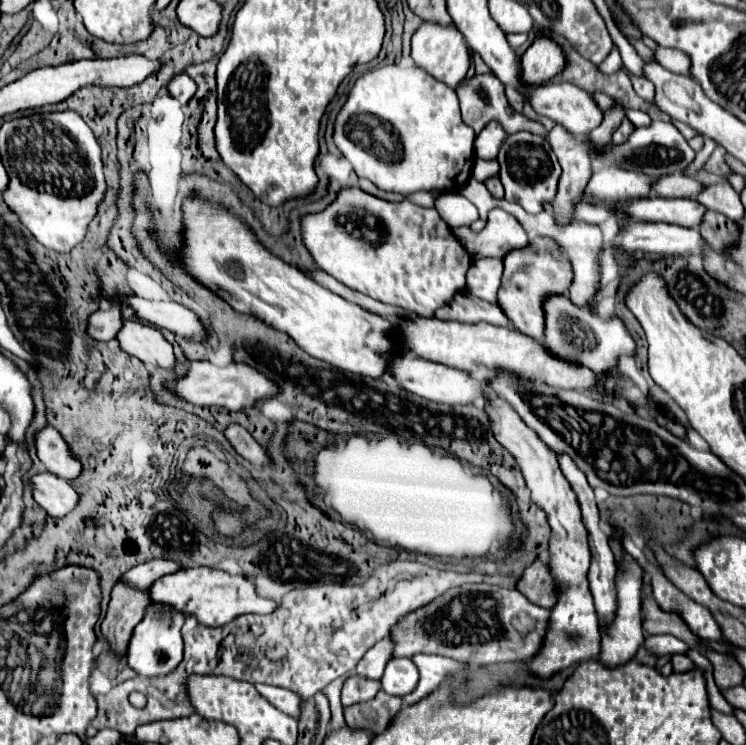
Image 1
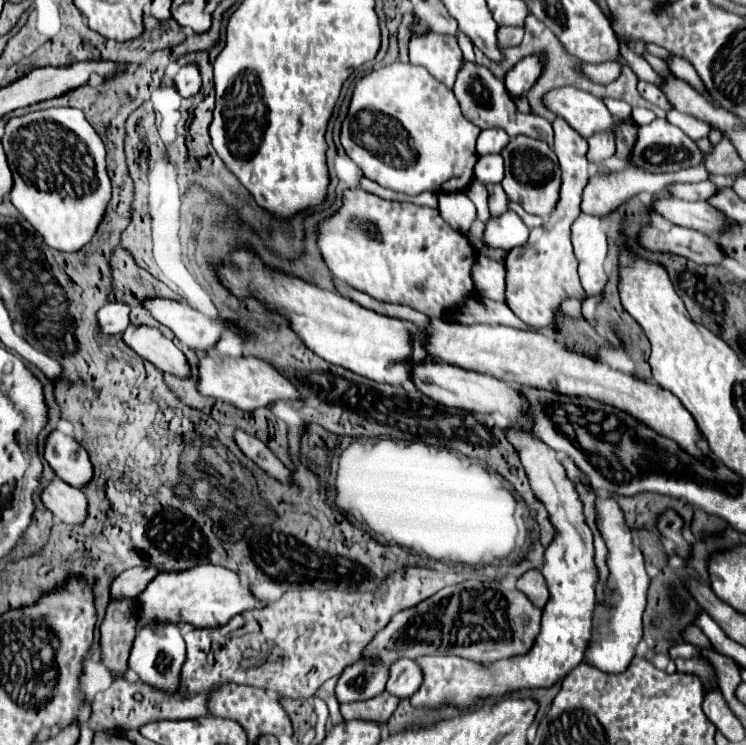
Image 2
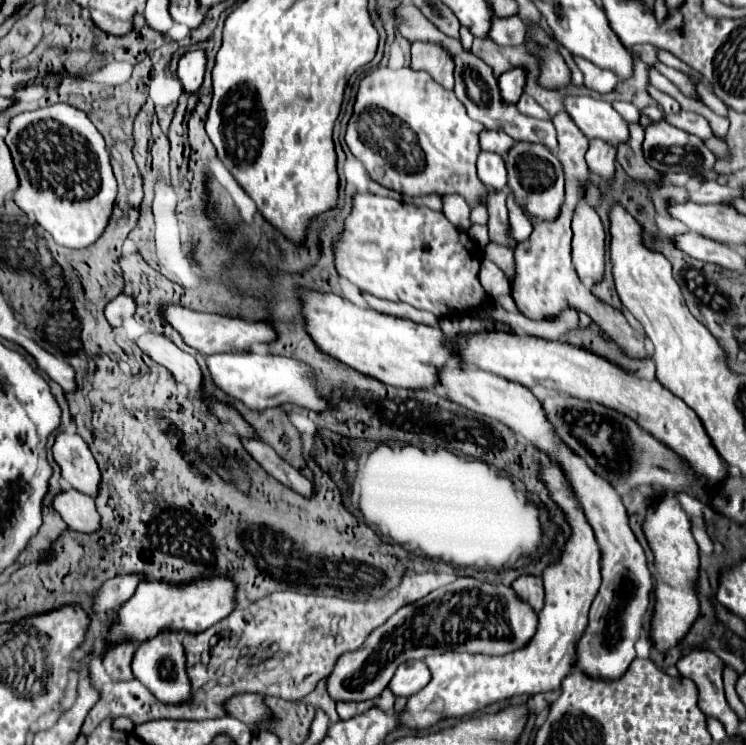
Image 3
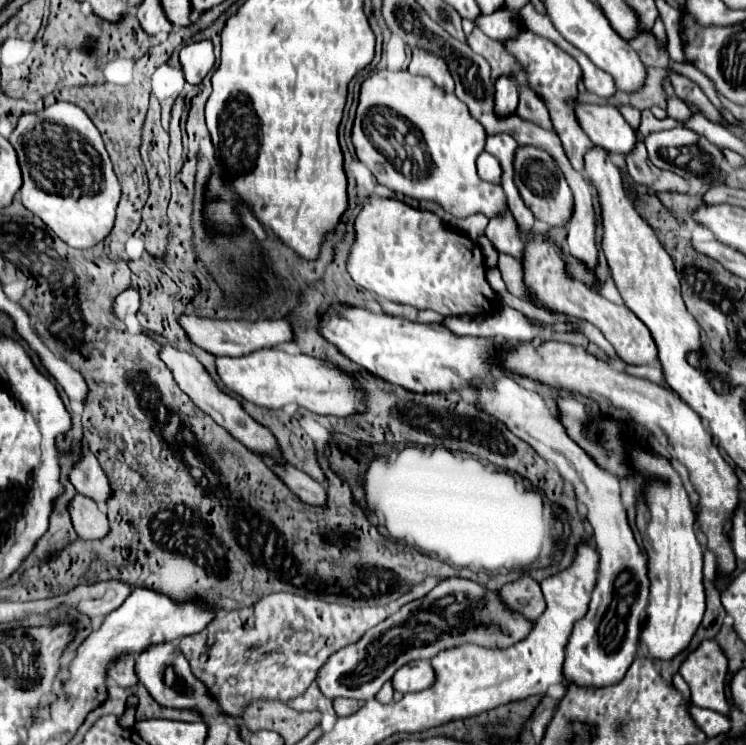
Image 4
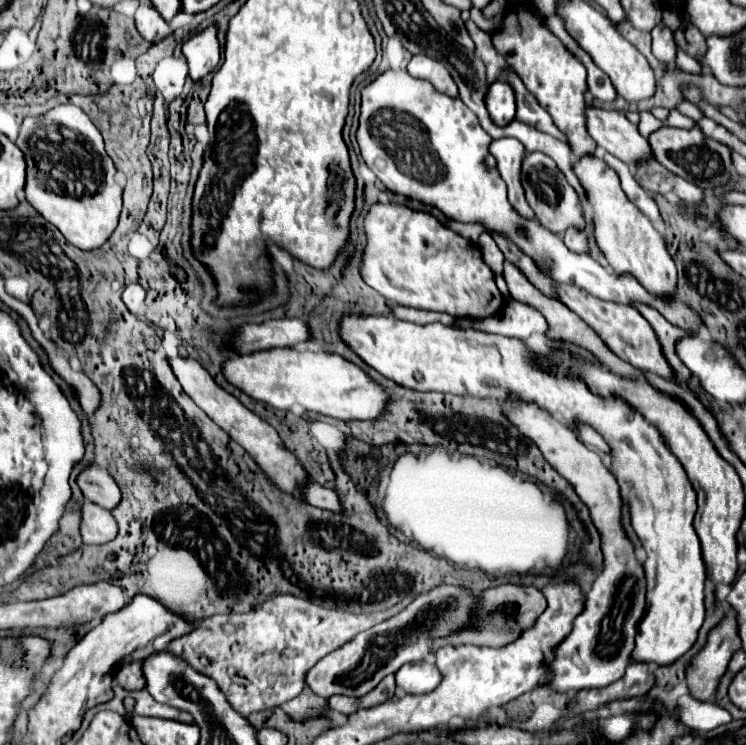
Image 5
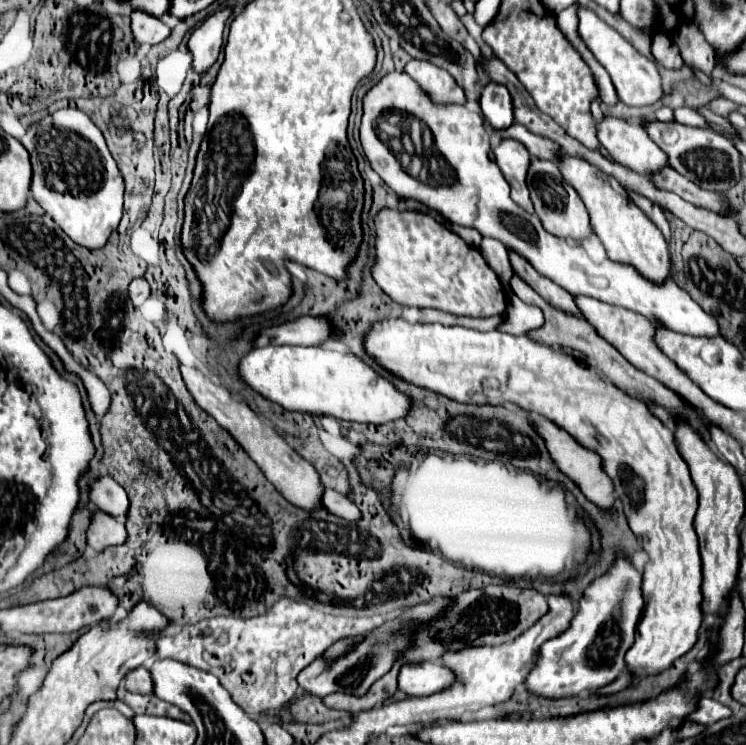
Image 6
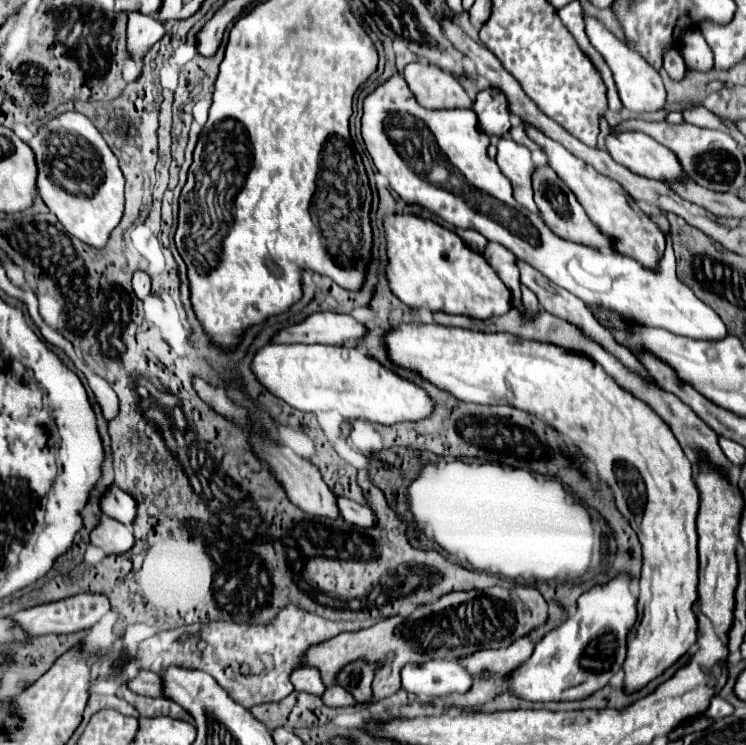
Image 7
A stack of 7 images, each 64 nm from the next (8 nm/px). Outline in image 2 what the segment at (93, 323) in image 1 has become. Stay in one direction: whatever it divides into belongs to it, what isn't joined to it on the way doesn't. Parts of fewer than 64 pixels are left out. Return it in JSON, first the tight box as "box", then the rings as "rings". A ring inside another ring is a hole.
{"box":[96,302,130,334],"rings":[[[106,302],[96,318],[98,318],[98,328],[102,334],[120,334],[124,332],[124,328],[128,326],[128,314],[130,314],[130,308],[122,302]]]}

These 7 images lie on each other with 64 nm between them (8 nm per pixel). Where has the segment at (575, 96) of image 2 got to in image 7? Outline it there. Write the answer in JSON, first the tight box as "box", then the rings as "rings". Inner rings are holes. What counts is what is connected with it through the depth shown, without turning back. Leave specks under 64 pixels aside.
{"box":[606,132,684,182],"rings":[[[644,132],[608,134],[606,146],[618,164],[644,178],[672,182],[684,176],[684,172],[680,172],[680,164],[676,164],[676,156]]]}

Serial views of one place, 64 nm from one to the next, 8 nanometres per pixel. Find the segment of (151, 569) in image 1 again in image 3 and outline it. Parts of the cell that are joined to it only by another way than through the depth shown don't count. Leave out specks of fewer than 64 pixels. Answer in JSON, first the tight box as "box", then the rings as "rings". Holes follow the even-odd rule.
{"box":[94,574,144,614],"rings":[[[118,574],[112,580],[104,582],[100,592],[96,594],[96,604],[94,610],[100,614],[106,614],[112,608],[120,608],[126,600],[130,600],[138,588],[140,582],[144,582],[144,574]]]}

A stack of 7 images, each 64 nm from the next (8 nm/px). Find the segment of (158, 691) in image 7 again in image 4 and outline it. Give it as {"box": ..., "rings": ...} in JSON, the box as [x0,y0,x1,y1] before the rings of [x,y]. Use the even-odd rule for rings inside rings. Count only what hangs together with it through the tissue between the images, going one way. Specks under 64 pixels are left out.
{"box":[108,654,138,688],"rings":[[[124,654],[118,656],[110,666],[108,666],[108,678],[114,680],[122,688],[130,688],[138,684],[138,676],[134,672],[134,656]]]}

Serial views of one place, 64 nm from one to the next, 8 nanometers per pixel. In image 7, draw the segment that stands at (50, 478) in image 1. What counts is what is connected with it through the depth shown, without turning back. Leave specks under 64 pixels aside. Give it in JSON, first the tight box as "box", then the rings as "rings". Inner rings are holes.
{"box":[90,514,134,554],"rings":[[[102,514],[96,528],[90,532],[90,542],[102,548],[104,554],[124,554],[132,548],[134,536],[128,526]]]}

